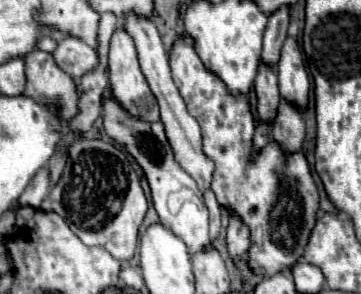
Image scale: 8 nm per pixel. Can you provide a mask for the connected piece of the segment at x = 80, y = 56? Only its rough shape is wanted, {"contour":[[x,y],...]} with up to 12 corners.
{"contour":[[74,36],[54,60],[72,78],[98,66],[96,50]]}

